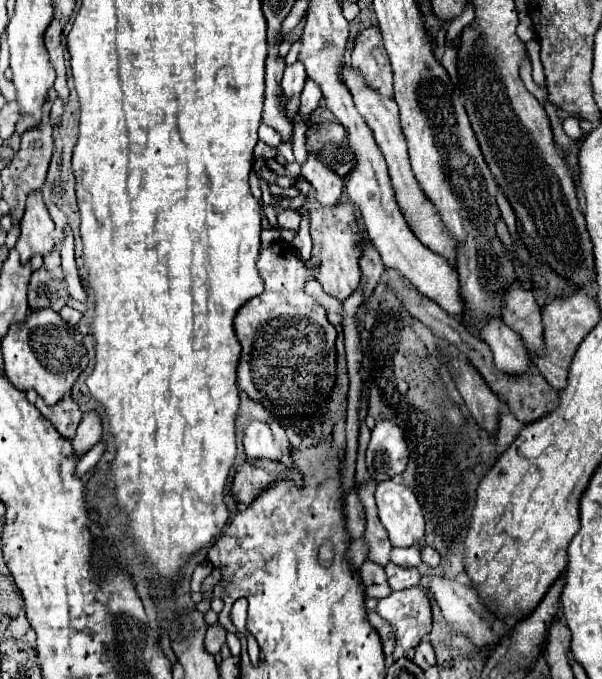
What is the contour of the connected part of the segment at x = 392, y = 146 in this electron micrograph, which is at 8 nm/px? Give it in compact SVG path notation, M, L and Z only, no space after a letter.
M344 64L340 68L340 76L342 76L342 82L348 86L352 98L354 98L354 104L358 108L358 112L364 116L366 124L370 126L370 130L374 132L374 138L376 138L376 144L378 148L382 150L386 162L388 162L388 172L390 172L390 178L392 178L392 186L396 190L396 200L398 204L402 206L402 212L406 216L406 222L410 224L410 228L414 230L416 238L426 246L430 248L432 252L438 252L440 256L448 258L450 264L452 264L452 238L448 238L448 234L444 234L444 226L440 226L440 216L436 214L436 210L432 210L432 204L428 202L428 198L424 198L424 192L420 190L412 170L410 170L410 162L408 162L408 150L406 150L406 138L400 130L400 120L398 120L398 106L392 98L382 98L382 94L378 94L376 90L372 90L364 76L352 68L350 64Z

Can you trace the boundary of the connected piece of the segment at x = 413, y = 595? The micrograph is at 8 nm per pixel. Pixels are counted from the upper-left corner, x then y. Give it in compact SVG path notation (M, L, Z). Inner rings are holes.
M420 586L392 592L390 596L380 598L376 612L382 620L392 624L396 632L394 660L406 656L408 650L416 648L422 636L426 636L432 628L430 602Z

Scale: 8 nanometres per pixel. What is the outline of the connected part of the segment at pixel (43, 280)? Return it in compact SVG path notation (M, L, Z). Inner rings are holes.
M44 268L32 274L30 286L28 286L30 310L52 308L54 312L58 312L66 304L66 298L68 298L68 292L66 292L64 282L54 280Z

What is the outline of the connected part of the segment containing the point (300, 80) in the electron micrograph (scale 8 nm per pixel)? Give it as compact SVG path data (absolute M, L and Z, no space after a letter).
M296 62L292 66L286 66L284 78L282 78L284 96L288 100L294 98L294 96L300 96L302 88L304 88L304 82L306 82L306 70L304 70L304 66L300 62Z

